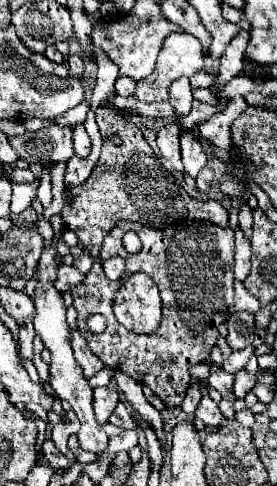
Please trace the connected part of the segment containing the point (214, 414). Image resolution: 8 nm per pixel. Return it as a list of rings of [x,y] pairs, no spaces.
[[[202,387],[202,393],[204,393],[204,397],[202,397],[202,401],[198,403],[196,417],[198,417],[198,419],[202,419],[206,427],[220,427],[220,423],[224,421],[224,417],[222,417],[222,413],[220,413],[218,405],[210,399],[210,395],[208,395],[208,389],[206,389],[206,387]]]

